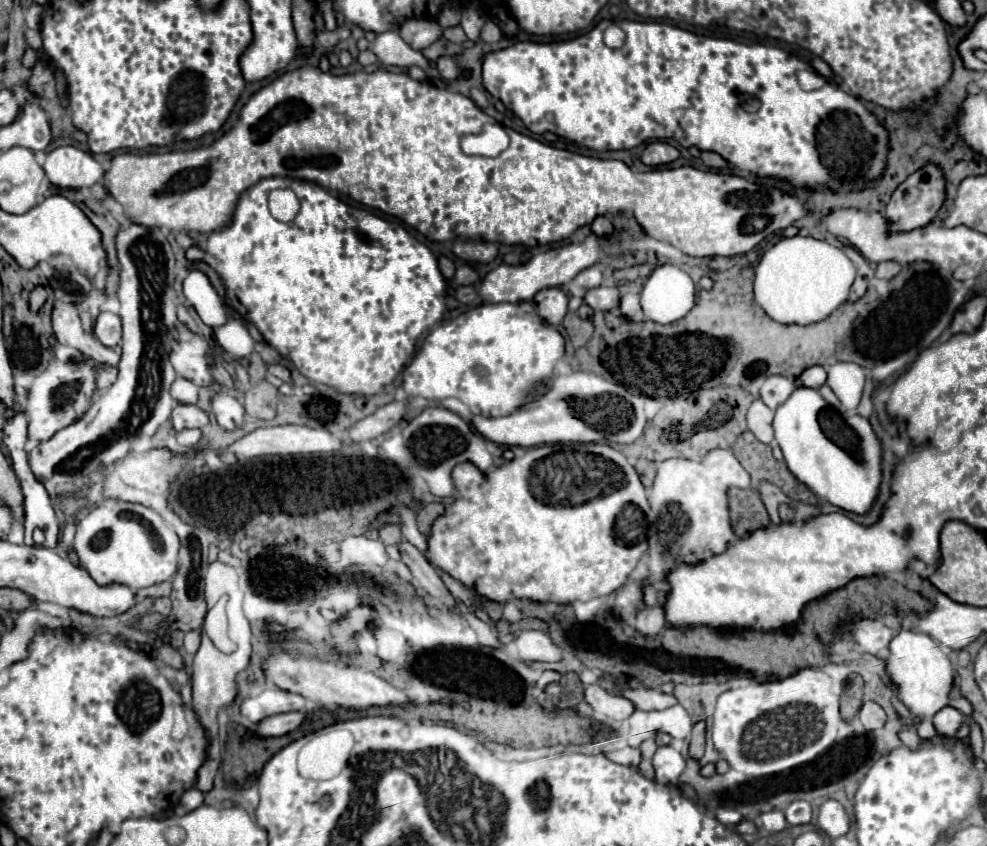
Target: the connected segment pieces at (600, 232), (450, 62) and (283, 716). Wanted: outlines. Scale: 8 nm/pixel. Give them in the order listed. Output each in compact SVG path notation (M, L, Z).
M596 217L594 223L590 225L590 229L596 237L610 237L614 233L614 225L608 217Z
M440 57L440 59L436 61L436 67L438 67L440 75L442 75L444 79L448 79L448 81L454 81L454 79L458 79L458 77L462 75L462 71L458 69L458 65L456 65L454 59L450 59L450 57Z
M280 713L258 723L258 733L266 737L280 737L300 727L304 721L304 713Z

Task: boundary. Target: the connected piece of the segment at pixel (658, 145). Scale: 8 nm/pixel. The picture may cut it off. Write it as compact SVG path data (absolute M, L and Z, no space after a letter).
M654 141L650 143L644 153L642 153L642 163L644 165L650 165L650 167L656 167L656 165L666 165L666 163L672 163L680 157L678 149L672 147L670 143L664 143L664 141Z

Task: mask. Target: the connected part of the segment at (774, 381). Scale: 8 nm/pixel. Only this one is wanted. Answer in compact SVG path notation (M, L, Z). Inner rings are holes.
M770 375L764 381L764 385L760 387L760 399L770 409L776 409L778 405L782 405L792 395L794 389L796 389L796 383L792 379L782 377L782 375Z

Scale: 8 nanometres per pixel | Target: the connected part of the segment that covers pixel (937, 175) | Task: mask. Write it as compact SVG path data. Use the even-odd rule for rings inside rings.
M926 163L922 169L914 171L904 183L898 185L898 189L890 197L890 203L888 203L888 209L884 215L888 217L888 221L892 221L892 229L912 231L912 229L928 225L936 217L936 213L944 205L944 201L946 201L944 171L934 163Z

